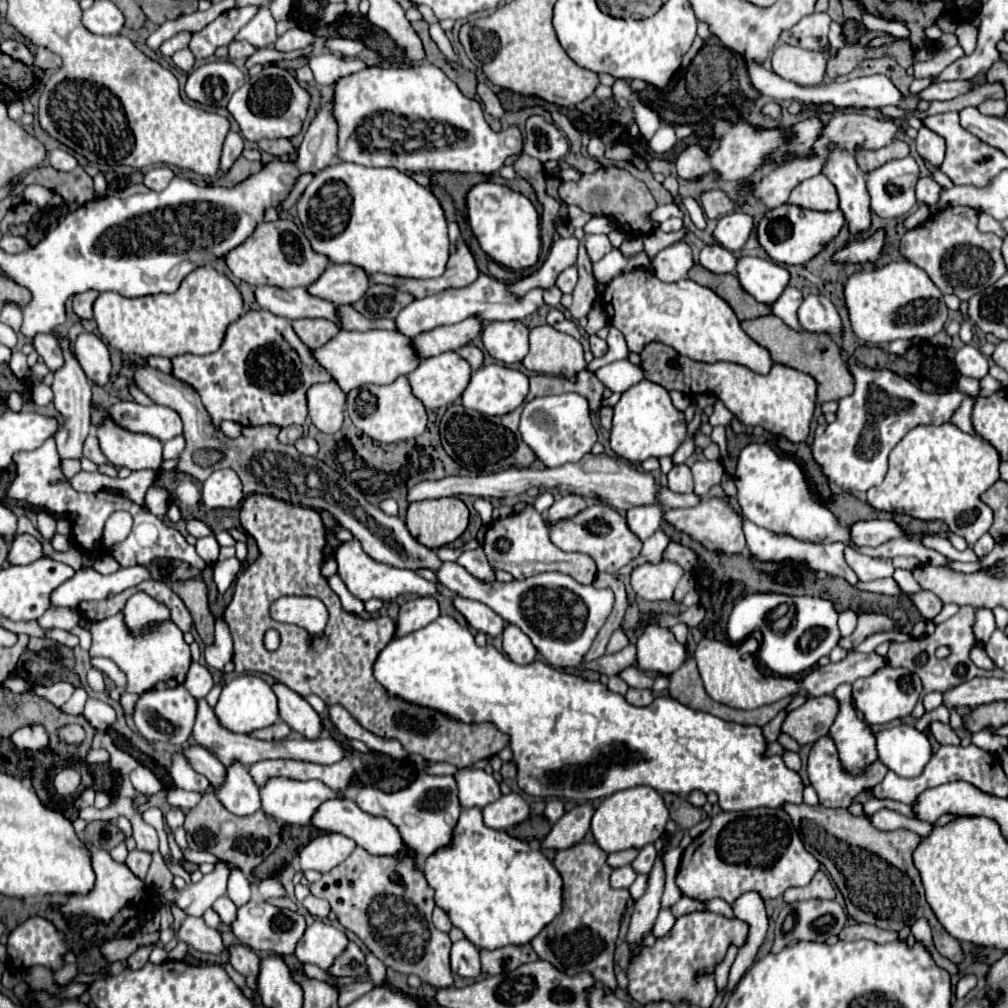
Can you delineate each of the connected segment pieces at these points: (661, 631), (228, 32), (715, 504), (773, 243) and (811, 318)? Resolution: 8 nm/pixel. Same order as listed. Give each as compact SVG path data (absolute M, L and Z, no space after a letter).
M647 626L645 634L637 640L637 664L643 670L669 674L675 672L687 658L683 644L667 628Z
M245 6L245 8L231 8L219 14L203 30L193 32L189 50L197 60L205 60L213 56L213 52L219 46L229 46L233 42L235 34L257 14L257 10L259 10L257 6Z
M705 498L695 508L667 510L665 520L677 530L689 534L693 540L701 542L707 550L717 550L725 554L739 554L745 548L745 536L741 530L741 518L719 498Z
M783 204L779 208L769 210L759 226L757 226L757 238L765 252L781 264L805 264L811 260L831 238L835 238L845 222L843 212L837 208L833 212L817 212L817 210L805 210L793 204Z
M807 296L799 308L799 322L803 330L817 334L831 334L841 340L843 324L837 308L825 296Z

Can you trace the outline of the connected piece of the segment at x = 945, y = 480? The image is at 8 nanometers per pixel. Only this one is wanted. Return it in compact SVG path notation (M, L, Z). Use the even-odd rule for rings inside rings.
M955 424L919 426L911 430L889 454L889 472L885 480L867 492L867 502L875 510L901 512L919 520L942 520L949 530L973 546L993 524L993 512L980 500L981 494L999 480L999 452L979 436L961 432Z

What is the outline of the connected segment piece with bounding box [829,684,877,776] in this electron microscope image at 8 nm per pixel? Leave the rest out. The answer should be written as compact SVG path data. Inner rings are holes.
M841 684L833 695L839 701L839 716L829 728L829 736L833 738L841 766L847 774L863 774L875 760L877 760L877 746L875 734L857 718L855 708L851 706L852 686Z

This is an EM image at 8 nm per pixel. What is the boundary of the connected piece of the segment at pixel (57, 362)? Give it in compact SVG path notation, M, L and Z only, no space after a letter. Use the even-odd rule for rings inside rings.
M39 334L39 336L35 336L33 338L33 346L39 352L39 356L45 360L45 364L47 364L47 368L51 372L59 370L65 364L63 350L61 350L59 342L51 334Z

